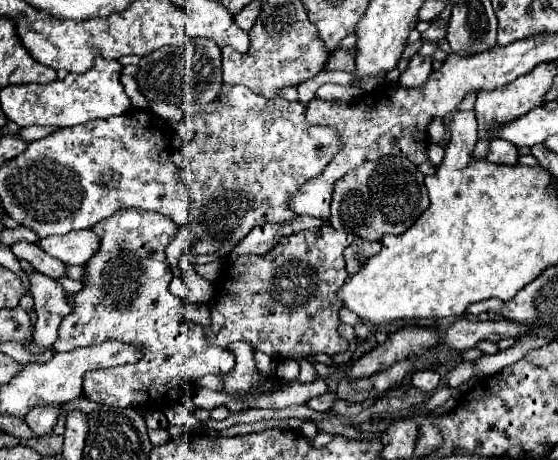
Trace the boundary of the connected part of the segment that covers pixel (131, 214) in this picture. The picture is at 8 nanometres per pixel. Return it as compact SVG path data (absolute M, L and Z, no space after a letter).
M135 208L117 210L93 226L93 232L101 238L101 248L85 264L87 282L83 282L83 290L69 294L73 312L61 322L59 340L53 348L55 352L65 352L113 338L137 344L143 350L143 358L137 364L87 372L83 392L89 400L119 408L163 410L191 396L197 378L205 374L221 376L233 370L233 354L213 346L205 338L203 326L183 316L183 300L167 290L171 268L165 258L165 248L177 230L165 216Z

